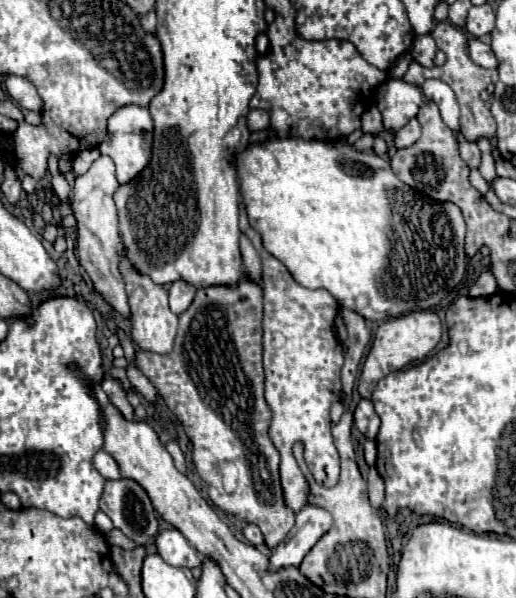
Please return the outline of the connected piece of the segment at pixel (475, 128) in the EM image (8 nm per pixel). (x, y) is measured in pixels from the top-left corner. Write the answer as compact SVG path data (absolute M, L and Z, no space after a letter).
M439 22L433 32L431 32L433 40L437 42L437 48L443 50L447 54L447 62L443 66L433 66L433 68L421 68L421 64L413 62L409 66L409 70L405 72L403 80L409 82L409 84L417 84L421 86L427 78L437 78L437 80L443 80L445 84L449 84L459 100L459 106L461 106L461 134L467 138L467 140L477 140L479 136L487 136L487 138L493 138L495 136L495 118L491 114L491 110L485 106L485 102L481 100L479 92L485 90L489 84L493 84L497 80L497 70L487 70L487 68L481 68L477 66L471 58L469 58L469 52L467 52L467 42L469 38L453 24L449 22Z

